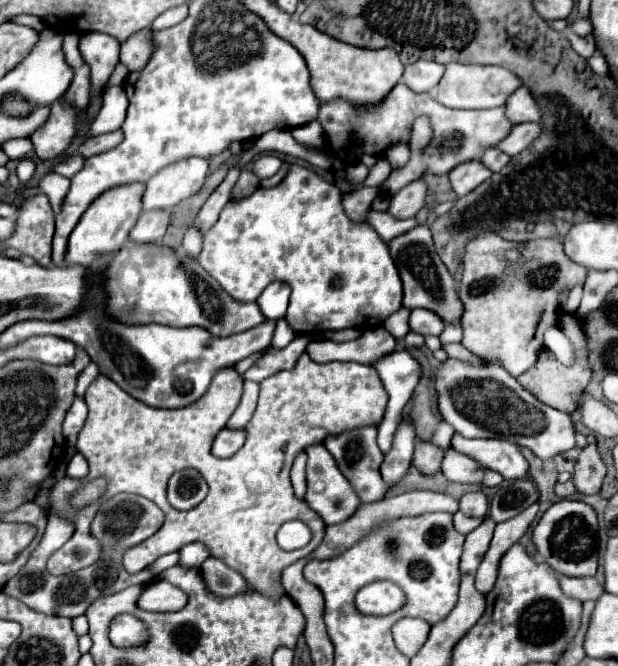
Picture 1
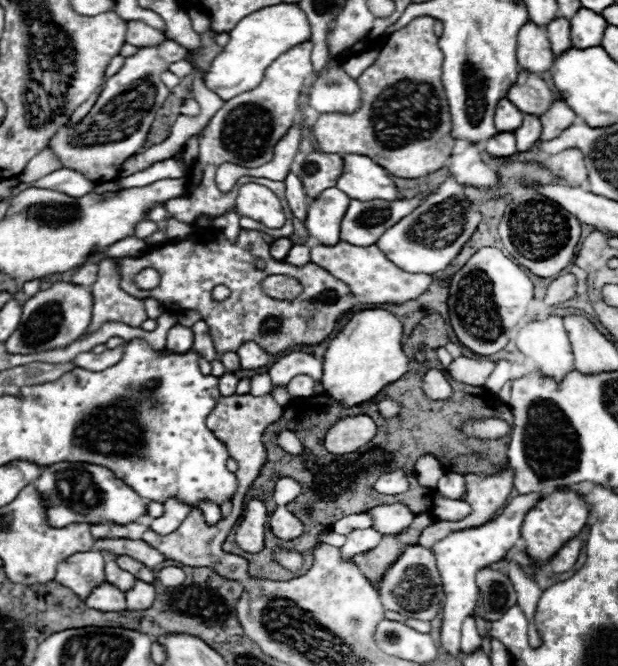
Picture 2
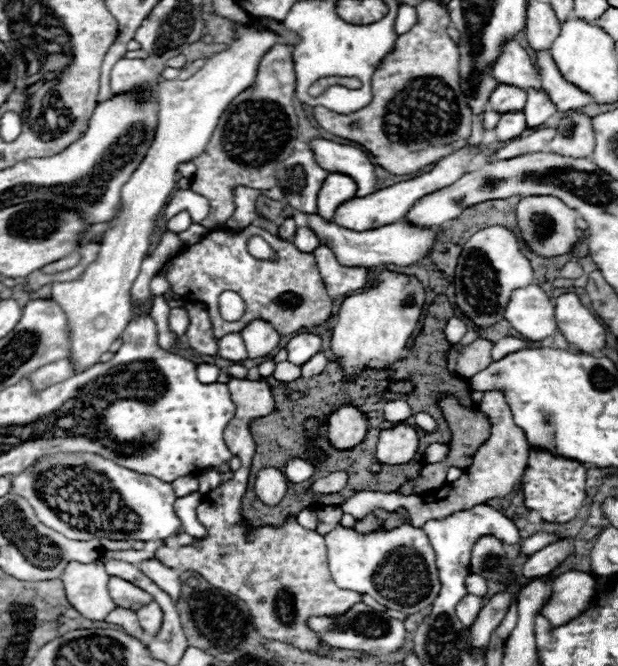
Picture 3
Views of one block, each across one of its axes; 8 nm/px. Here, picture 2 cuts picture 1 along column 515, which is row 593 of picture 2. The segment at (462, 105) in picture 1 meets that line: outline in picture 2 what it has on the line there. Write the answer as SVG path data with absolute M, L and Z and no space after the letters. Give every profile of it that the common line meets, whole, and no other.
M78 552L62 560L56 568L56 582L70 588L80 600L86 600L90 592L104 580L104 556L96 552Z

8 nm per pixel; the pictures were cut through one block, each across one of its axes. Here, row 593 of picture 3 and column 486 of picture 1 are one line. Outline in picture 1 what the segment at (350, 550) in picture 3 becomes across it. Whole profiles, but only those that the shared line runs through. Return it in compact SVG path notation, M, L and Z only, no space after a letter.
M448 358L440 362L436 368L436 392L438 392L438 410L442 418L454 426L458 434L464 434L466 438L504 438L508 442L514 442L518 446L530 448L540 458L552 458L556 454L562 454L570 448L574 448L574 428L570 422L570 414L564 414L560 410L554 410L542 402L538 402L528 390L524 390L512 374L502 370L500 362L480 358L480 364L468 362L468 360L456 360Z

